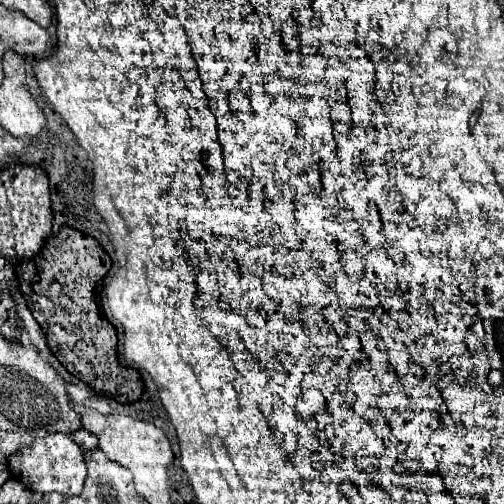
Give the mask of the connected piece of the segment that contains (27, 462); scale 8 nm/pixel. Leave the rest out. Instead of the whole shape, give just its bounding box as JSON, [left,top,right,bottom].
[9,432,87,496]

